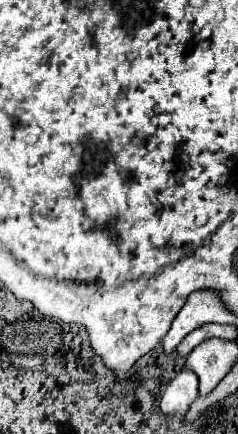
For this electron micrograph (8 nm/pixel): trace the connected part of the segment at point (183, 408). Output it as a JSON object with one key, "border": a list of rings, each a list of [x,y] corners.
{"border":[[[183,367],[175,375],[175,379],[167,383],[159,407],[165,415],[185,415],[195,395],[197,395],[197,375],[191,369]]]}

